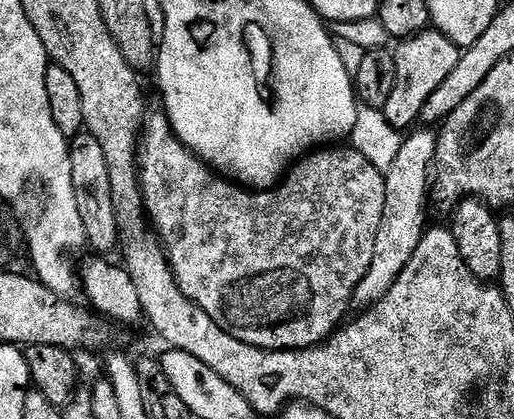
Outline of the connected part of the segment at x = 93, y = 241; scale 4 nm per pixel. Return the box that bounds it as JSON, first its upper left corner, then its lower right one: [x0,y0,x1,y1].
[69,133,121,253]

